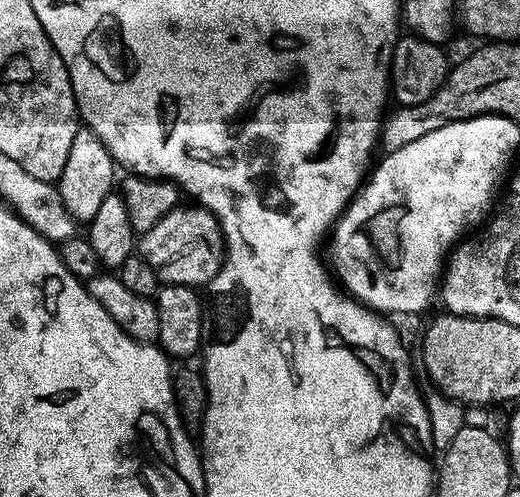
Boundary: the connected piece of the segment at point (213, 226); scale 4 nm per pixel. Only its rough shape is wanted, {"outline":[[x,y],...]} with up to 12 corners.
{"outline":[[176,206],[138,253],[161,283],[204,288],[224,262],[206,207]]}

